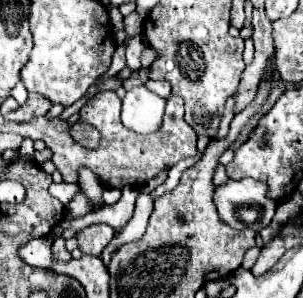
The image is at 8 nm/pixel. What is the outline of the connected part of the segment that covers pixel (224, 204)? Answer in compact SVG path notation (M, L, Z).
M242 178L242 180L228 180L222 186L216 186L214 190L214 204L218 210L218 216L228 226L246 226L240 220L240 208L258 206L260 210L276 210L276 202L266 198L266 184L254 180L254 178Z

